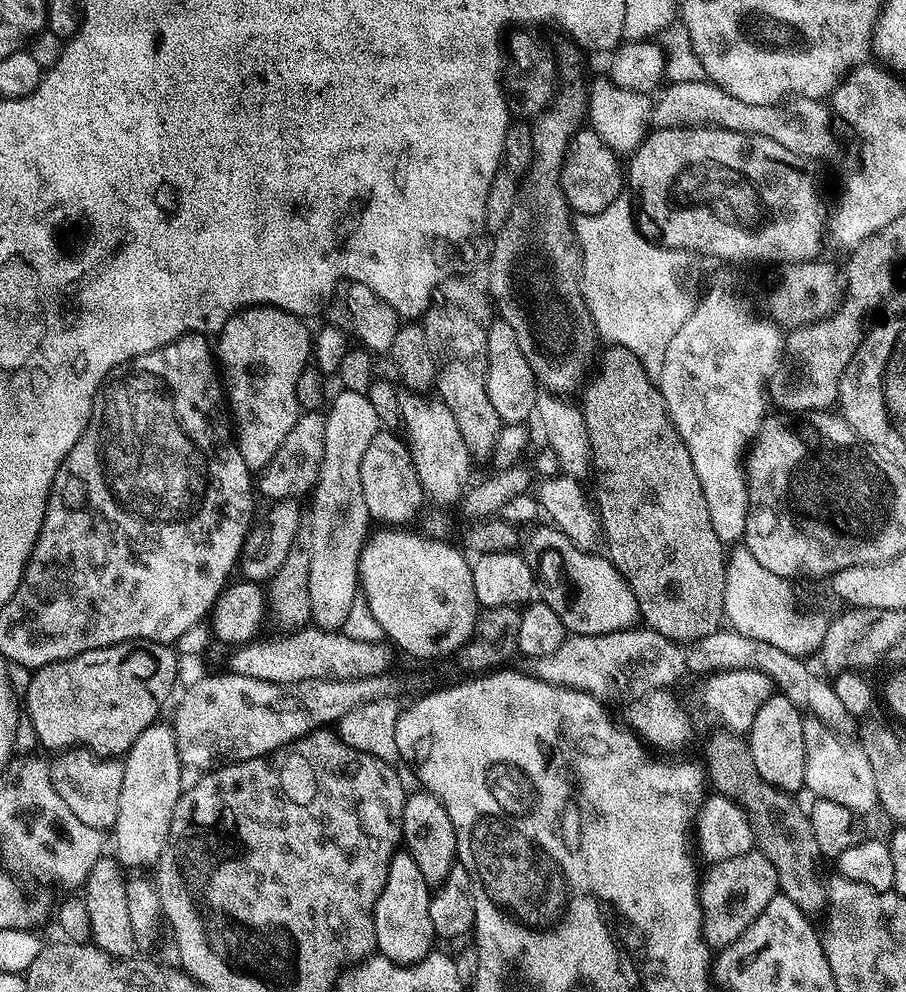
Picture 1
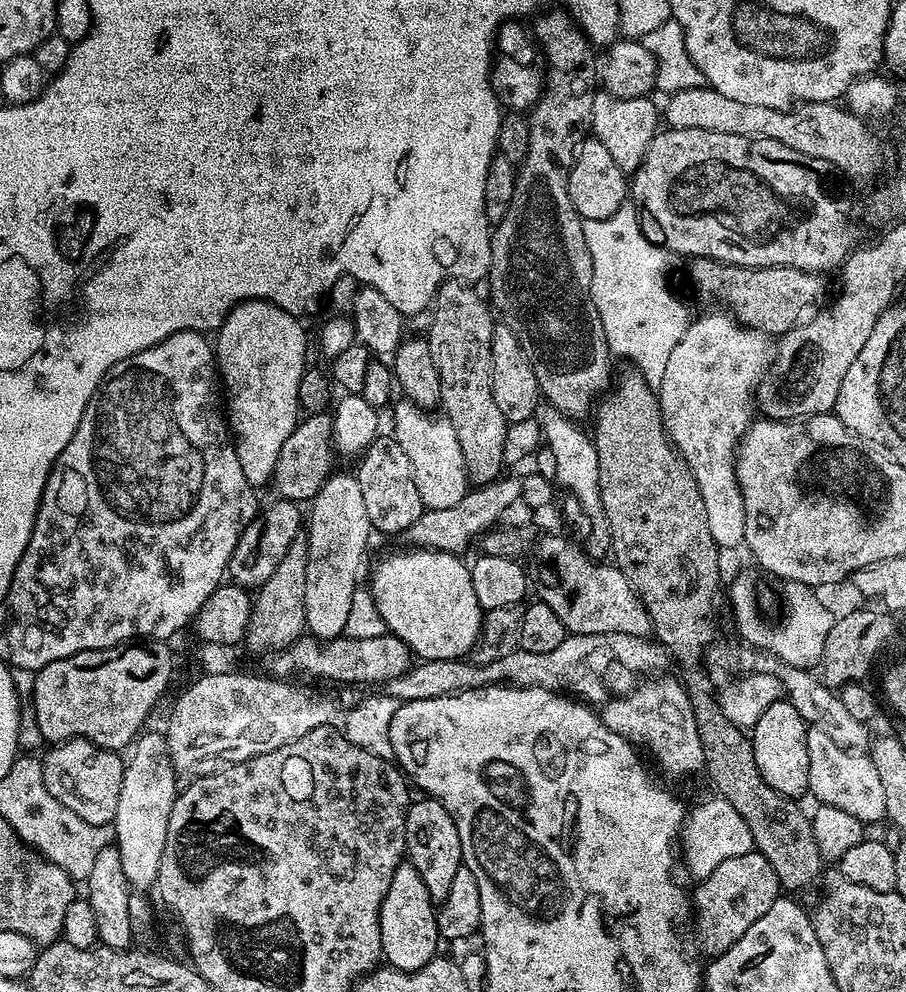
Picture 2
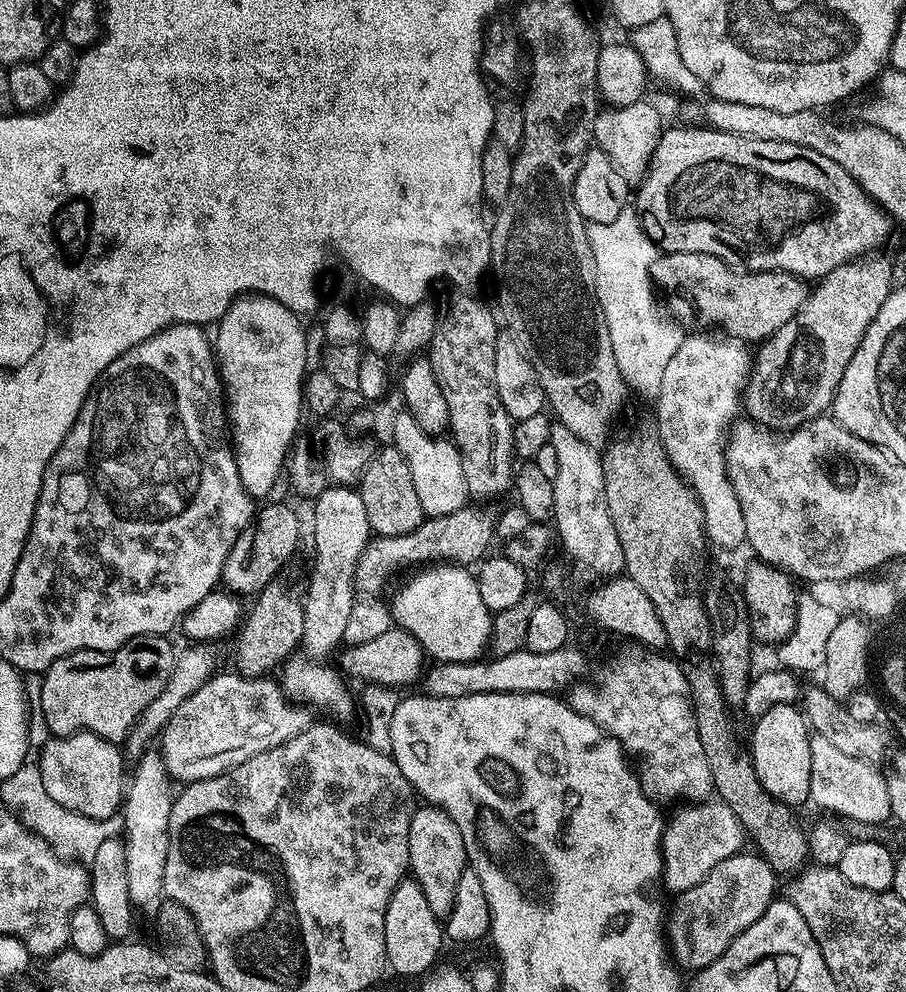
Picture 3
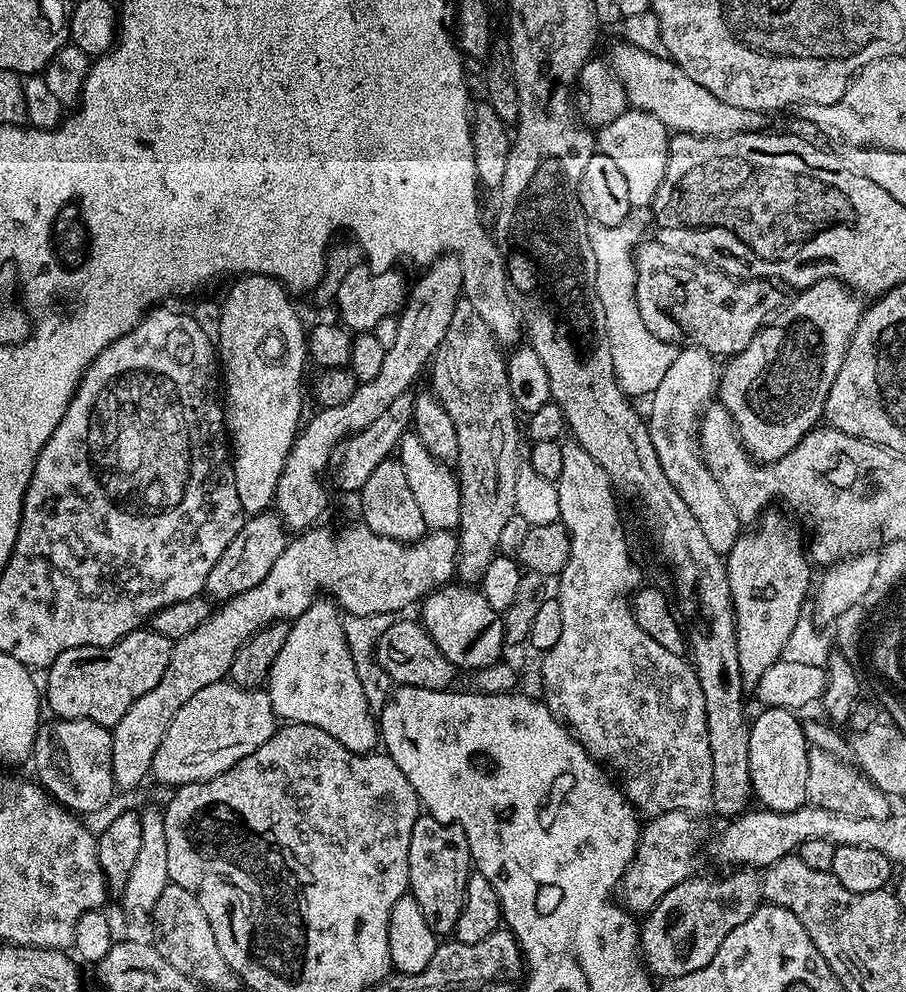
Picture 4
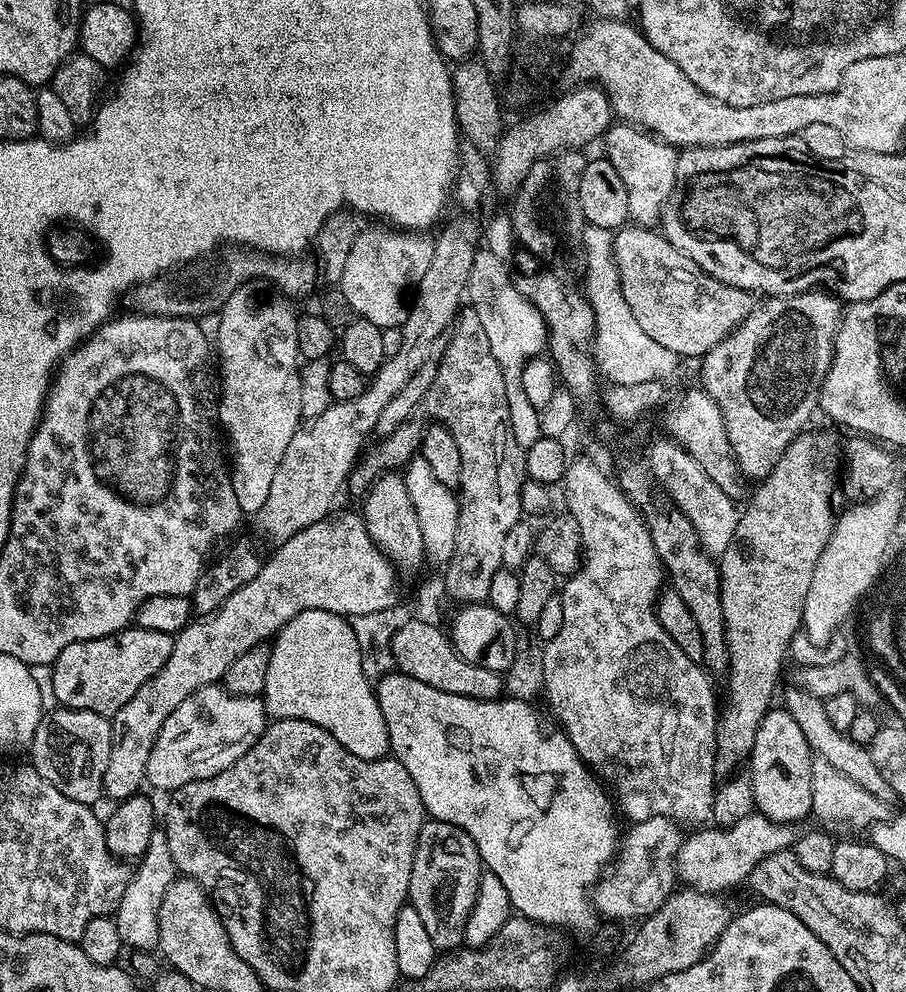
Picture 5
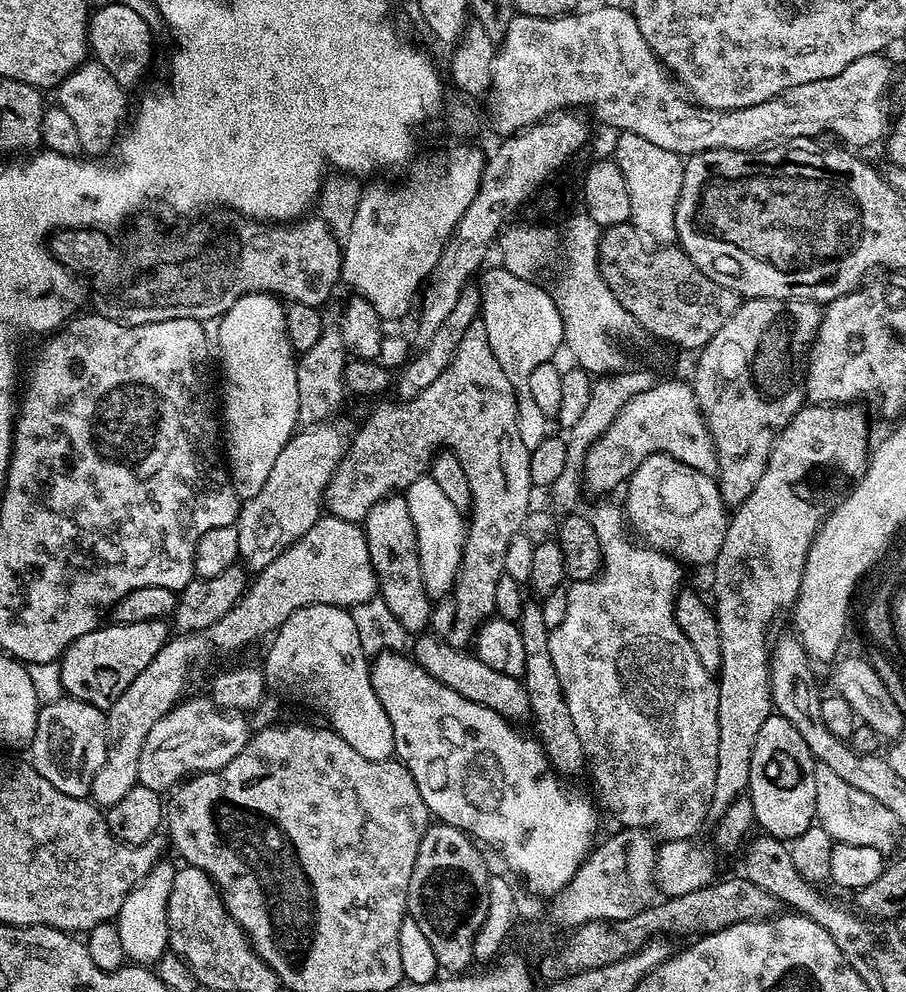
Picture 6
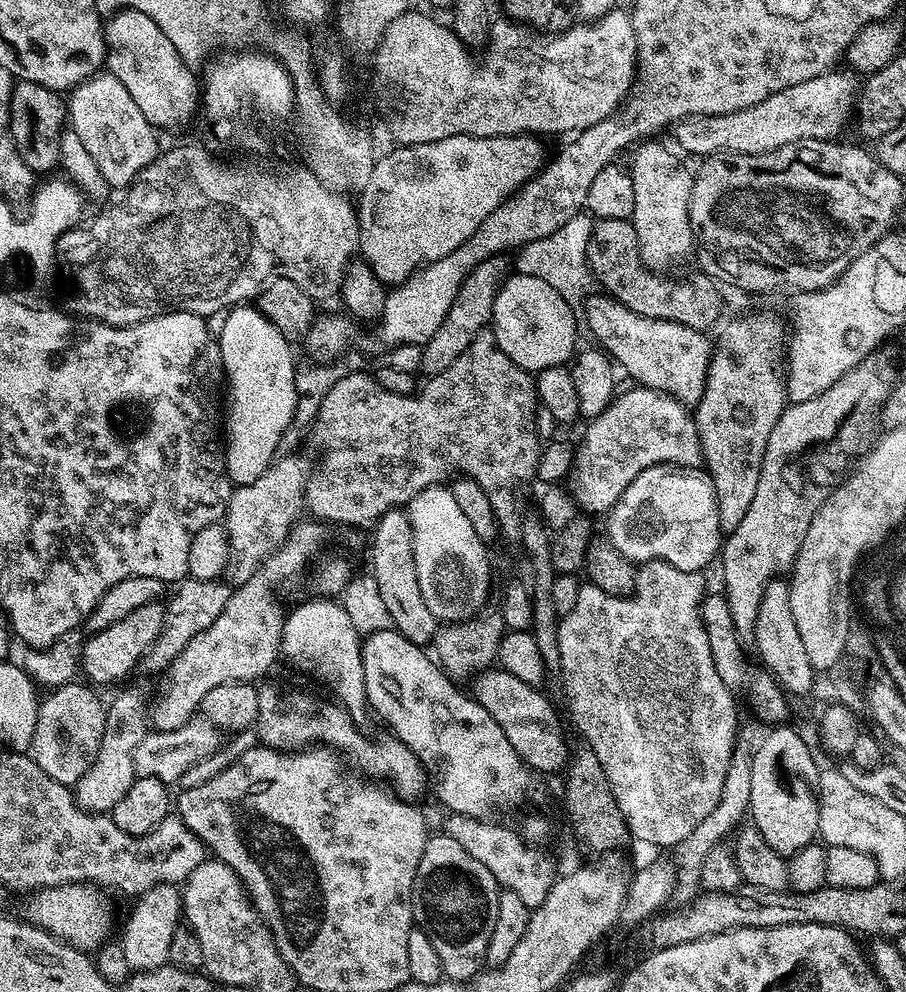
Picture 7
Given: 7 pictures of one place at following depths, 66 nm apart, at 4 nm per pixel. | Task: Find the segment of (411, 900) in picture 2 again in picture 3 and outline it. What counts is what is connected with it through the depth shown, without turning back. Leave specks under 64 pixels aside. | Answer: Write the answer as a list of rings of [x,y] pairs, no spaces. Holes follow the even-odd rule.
[[[405,878],[390,894],[390,906],[386,906],[386,958],[388,968],[396,971],[400,976],[420,976],[423,972],[431,973],[432,967],[436,964],[436,959],[440,956],[440,947],[446,944],[446,932],[442,927],[441,917],[430,910],[426,902],[426,894],[422,894],[422,886],[411,878]]]

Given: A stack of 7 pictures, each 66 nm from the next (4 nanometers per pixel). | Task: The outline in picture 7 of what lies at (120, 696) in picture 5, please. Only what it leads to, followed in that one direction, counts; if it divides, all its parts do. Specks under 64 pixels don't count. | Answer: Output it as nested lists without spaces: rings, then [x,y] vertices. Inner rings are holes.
[[[160,602],[138,606],[138,610],[134,610],[134,614],[126,614],[122,622],[106,626],[106,630],[101,632],[91,633],[87,637],[89,640],[85,642],[84,649],[81,647],[78,652],[78,664],[82,672],[89,676],[87,679],[93,685],[116,684],[119,680],[126,679],[132,671],[135,673],[140,659],[146,654],[146,650],[150,650],[150,646],[162,630],[164,610],[165,605]]]

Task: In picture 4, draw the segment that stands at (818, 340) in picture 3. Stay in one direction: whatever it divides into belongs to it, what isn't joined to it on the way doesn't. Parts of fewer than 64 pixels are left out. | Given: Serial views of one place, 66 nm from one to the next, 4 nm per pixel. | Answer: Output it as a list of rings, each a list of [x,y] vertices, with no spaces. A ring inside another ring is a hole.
[[[819,280],[793,296],[796,297],[789,304],[787,301],[763,328],[758,329],[754,338],[750,338],[746,350],[731,357],[725,368],[723,365],[718,376],[719,403],[736,423],[736,433],[744,449],[758,464],[778,462],[778,458],[790,454],[807,432],[821,423],[830,386],[834,386],[834,378],[838,378],[838,370],[842,370],[842,362],[860,321],[861,297],[840,280]]]

